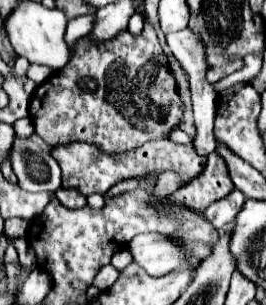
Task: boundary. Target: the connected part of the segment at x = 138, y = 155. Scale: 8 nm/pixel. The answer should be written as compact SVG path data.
M155 139L149 141L137 149L125 151L125 153L103 153L99 147L89 145L89 143L69 143L69 145L59 145L59 163L63 171L63 187L77 187L81 189L83 195L89 193L105 193L111 189L117 181L125 177L137 177L137 175L149 175L149 173L161 173L167 169L179 169L179 173L187 173L187 181L195 177L195 173L203 171L205 157L199 157L193 149L193 145L179 145L173 143L171 139Z

